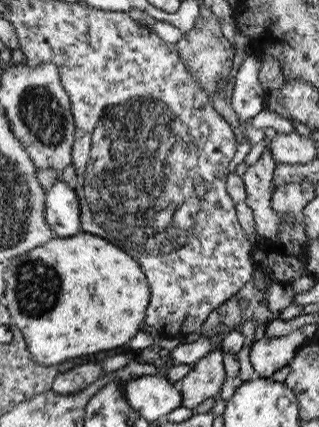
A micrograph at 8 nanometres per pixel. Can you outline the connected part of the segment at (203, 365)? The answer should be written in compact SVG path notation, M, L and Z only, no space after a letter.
M216 349L196 361L192 370L180 380L178 387L182 394L182 405L195 408L204 400L220 393L225 381L222 362L223 350Z

